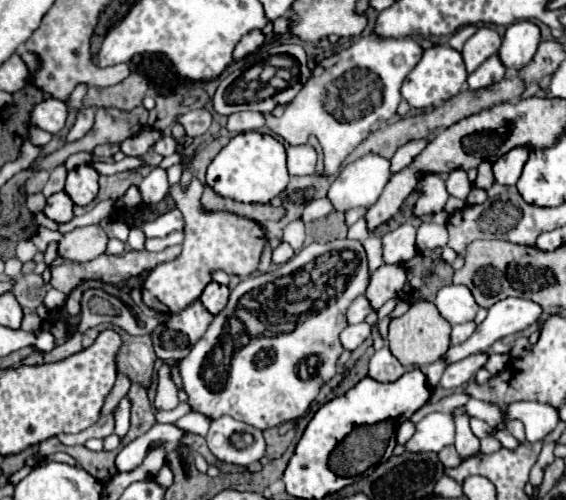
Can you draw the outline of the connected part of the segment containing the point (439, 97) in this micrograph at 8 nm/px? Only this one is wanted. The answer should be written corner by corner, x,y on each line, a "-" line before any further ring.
434,45
422,53
422,59
408,73
406,81
402,83
400,93
410,103
410,107
424,109
424,107
430,107
434,103
440,103
440,101
446,101
446,99
452,99
454,95
458,95
466,83
466,77
468,77
468,73
464,69
462,55
452,47

